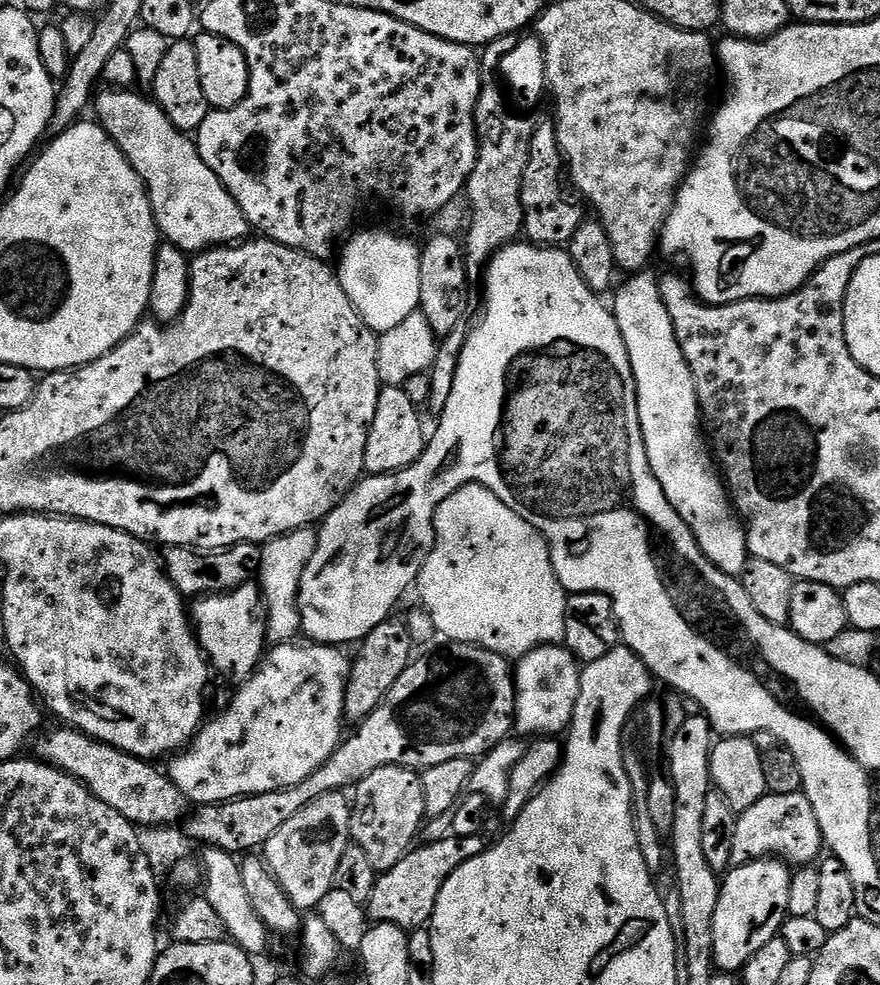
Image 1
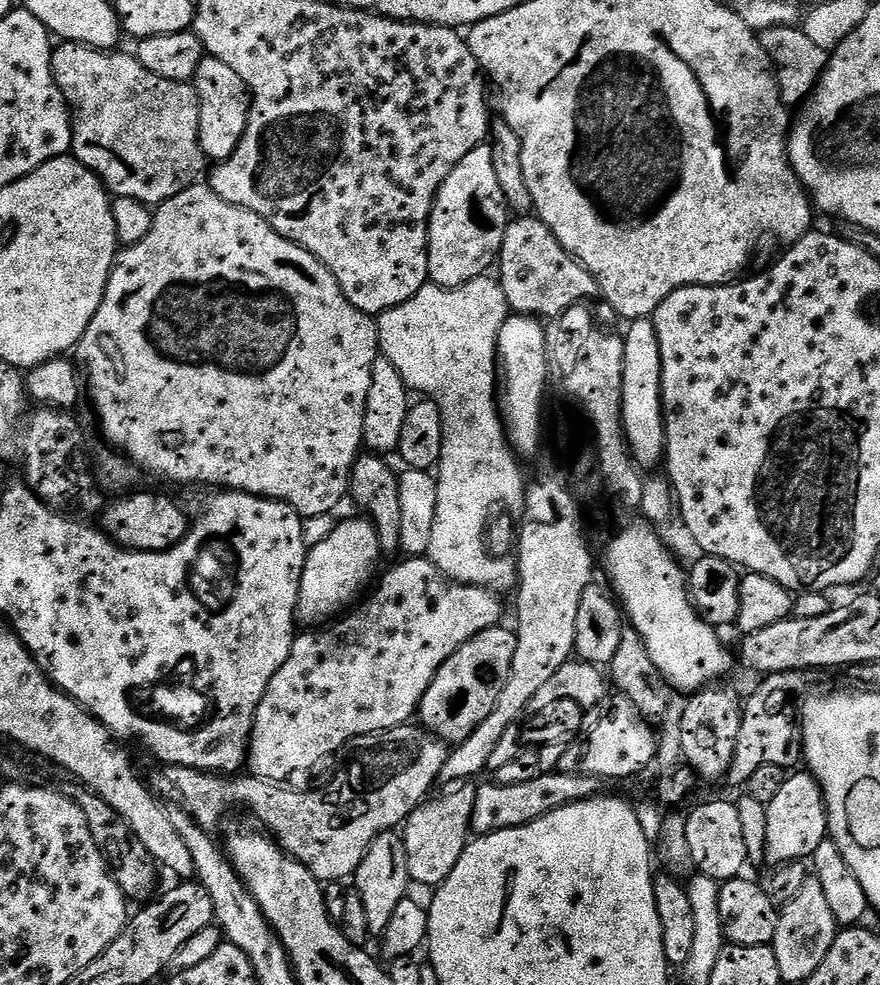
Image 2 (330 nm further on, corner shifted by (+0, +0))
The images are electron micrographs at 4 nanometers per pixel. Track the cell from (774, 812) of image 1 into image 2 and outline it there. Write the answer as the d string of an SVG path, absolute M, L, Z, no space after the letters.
M708 800L686 816L686 839L690 844L695 871L712 880L735 880L745 875L744 867L750 861L746 852L746 841L742 838L742 821L733 801Z

